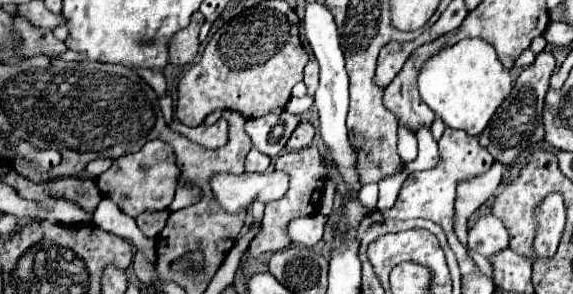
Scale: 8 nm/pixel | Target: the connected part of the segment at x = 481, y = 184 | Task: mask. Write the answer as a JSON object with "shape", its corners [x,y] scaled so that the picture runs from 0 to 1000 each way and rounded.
{"shape":[[[862,551],[859,571],[838,599],[813,605],[796,639],[796,721],[792,721],[792,789],[799,796],[799,816],[813,837],[813,748],[866,653],[873,612],[876,612],[880,565],[873,551]]]}

